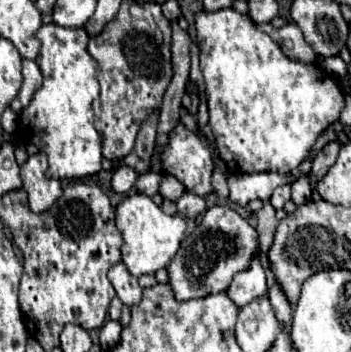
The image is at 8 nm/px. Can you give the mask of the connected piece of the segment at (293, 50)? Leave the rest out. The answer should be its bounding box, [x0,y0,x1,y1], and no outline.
[256,23,316,63]

